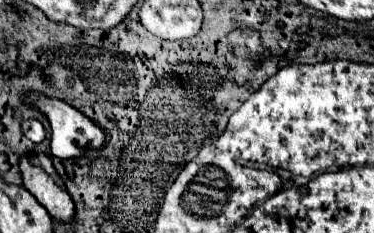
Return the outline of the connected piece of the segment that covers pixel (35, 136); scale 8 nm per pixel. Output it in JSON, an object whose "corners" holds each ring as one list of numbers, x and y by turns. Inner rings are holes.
{"corners":[[27,119,21,123,21,129,23,129,23,135,27,139,31,139,33,143,41,143,45,139,45,129,43,129,43,123,37,121,37,119]]}

